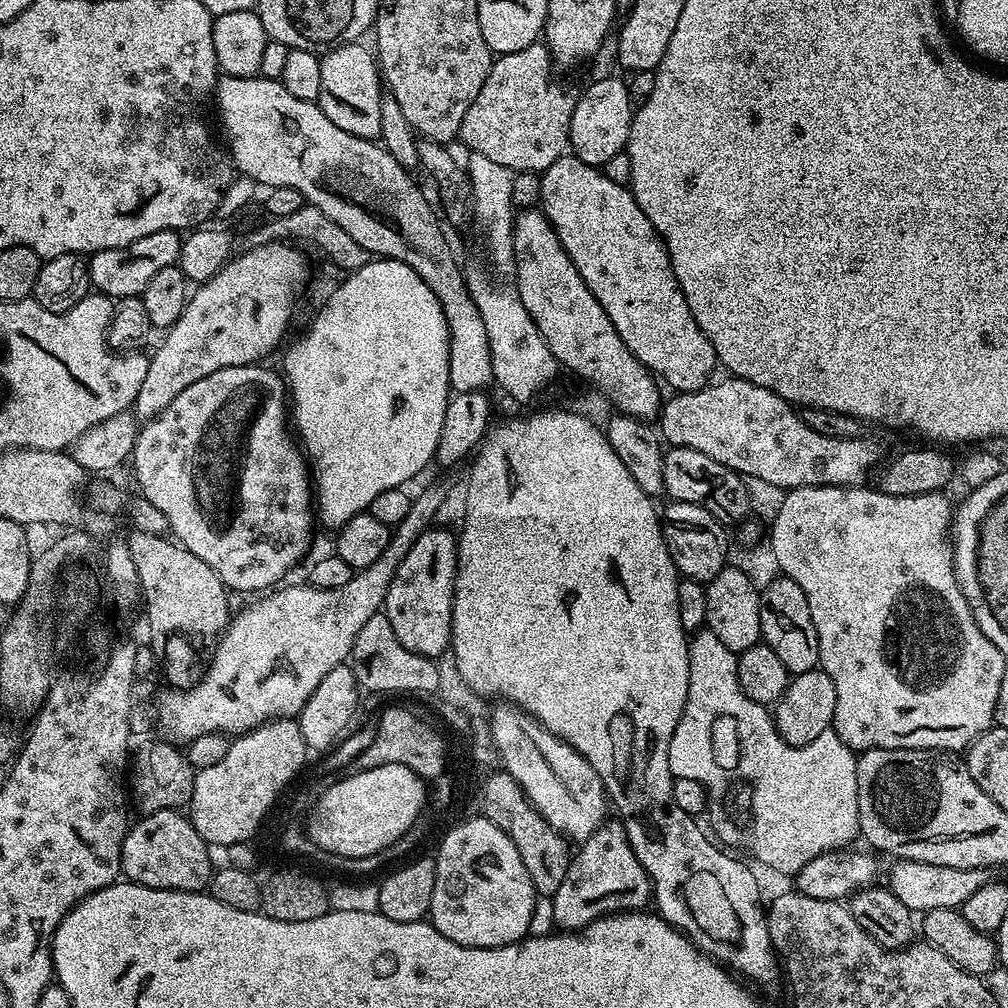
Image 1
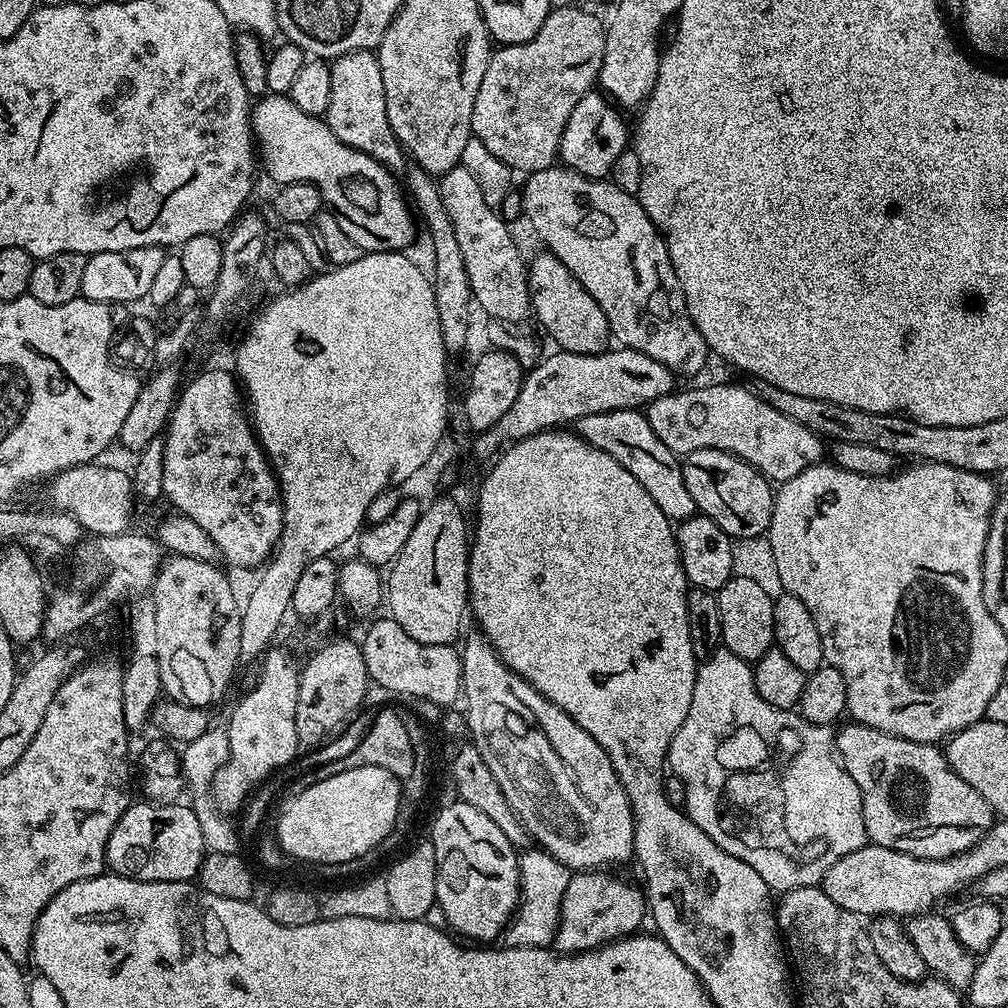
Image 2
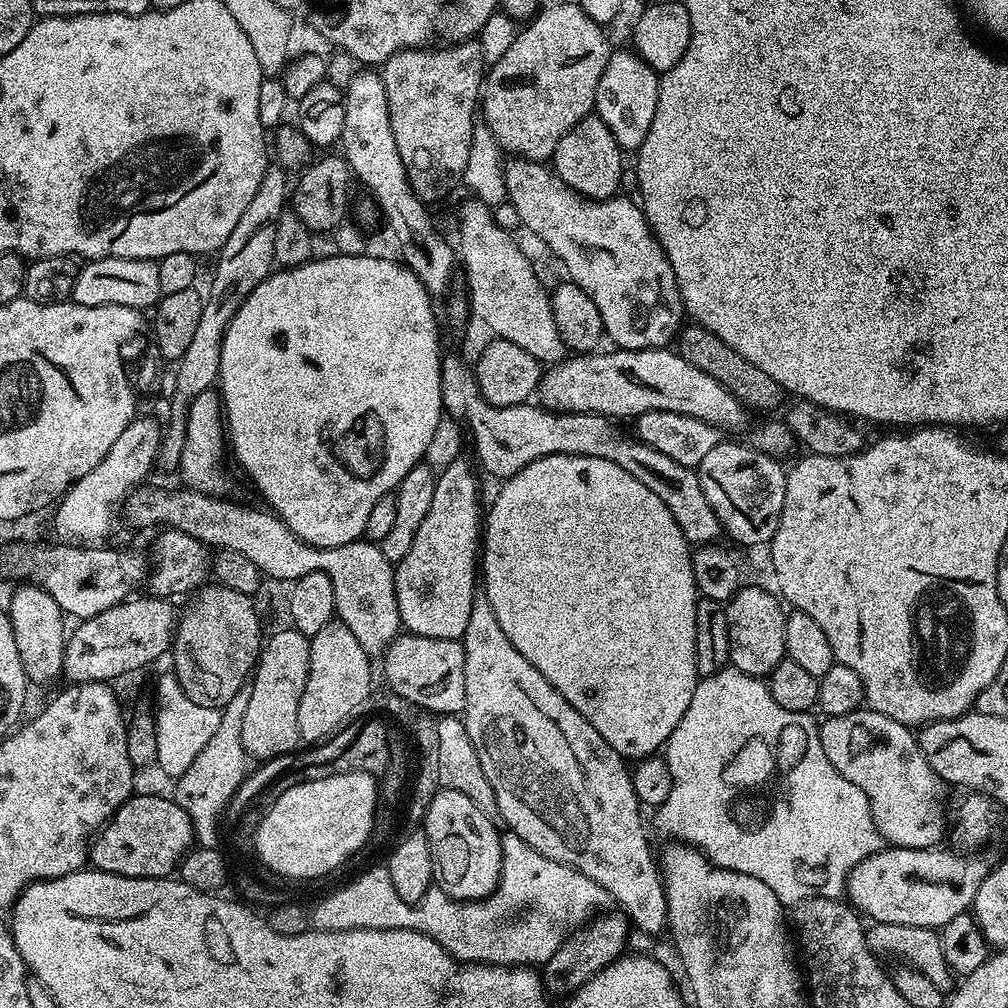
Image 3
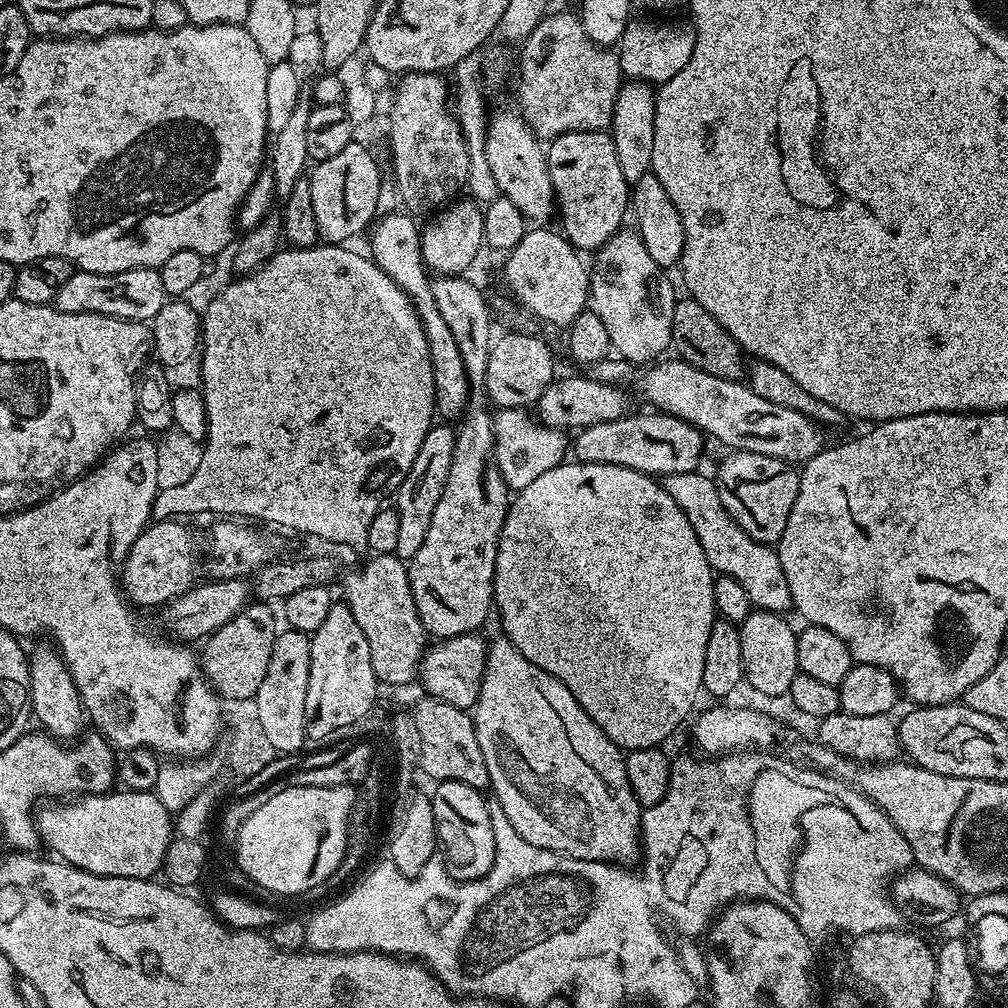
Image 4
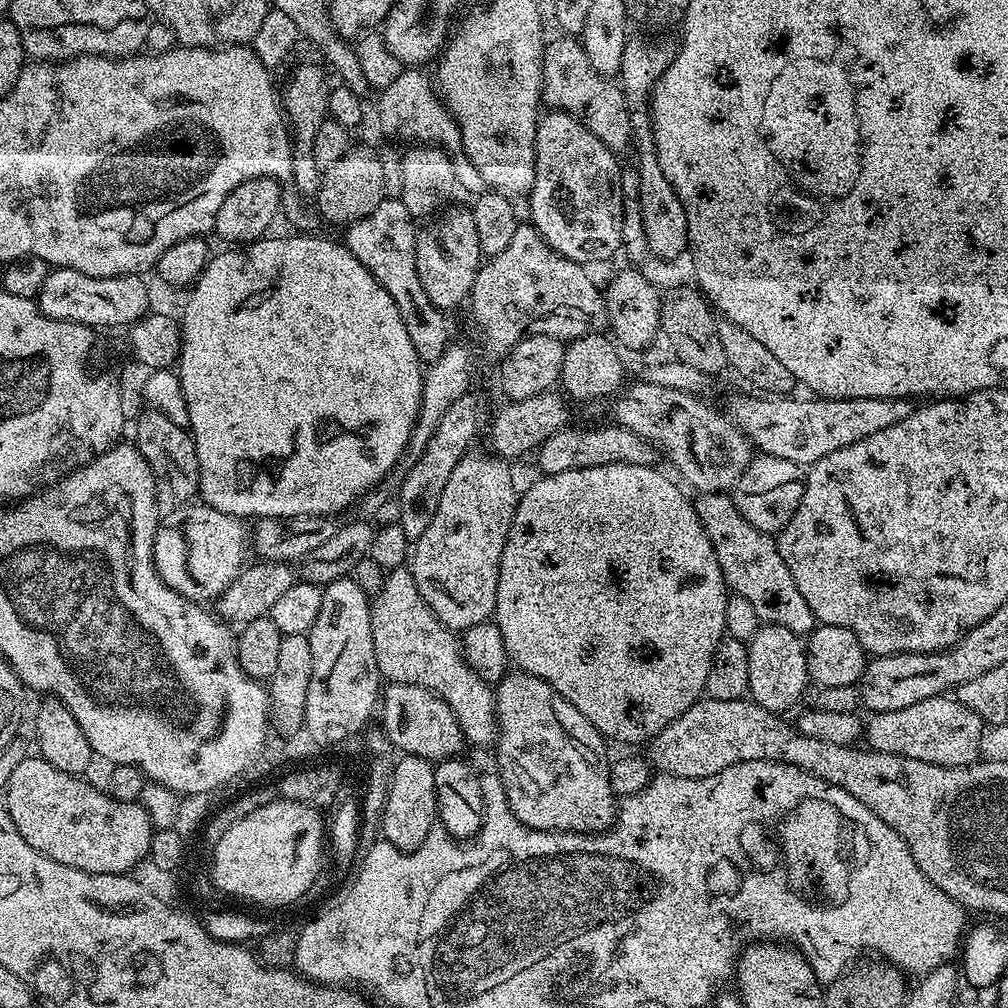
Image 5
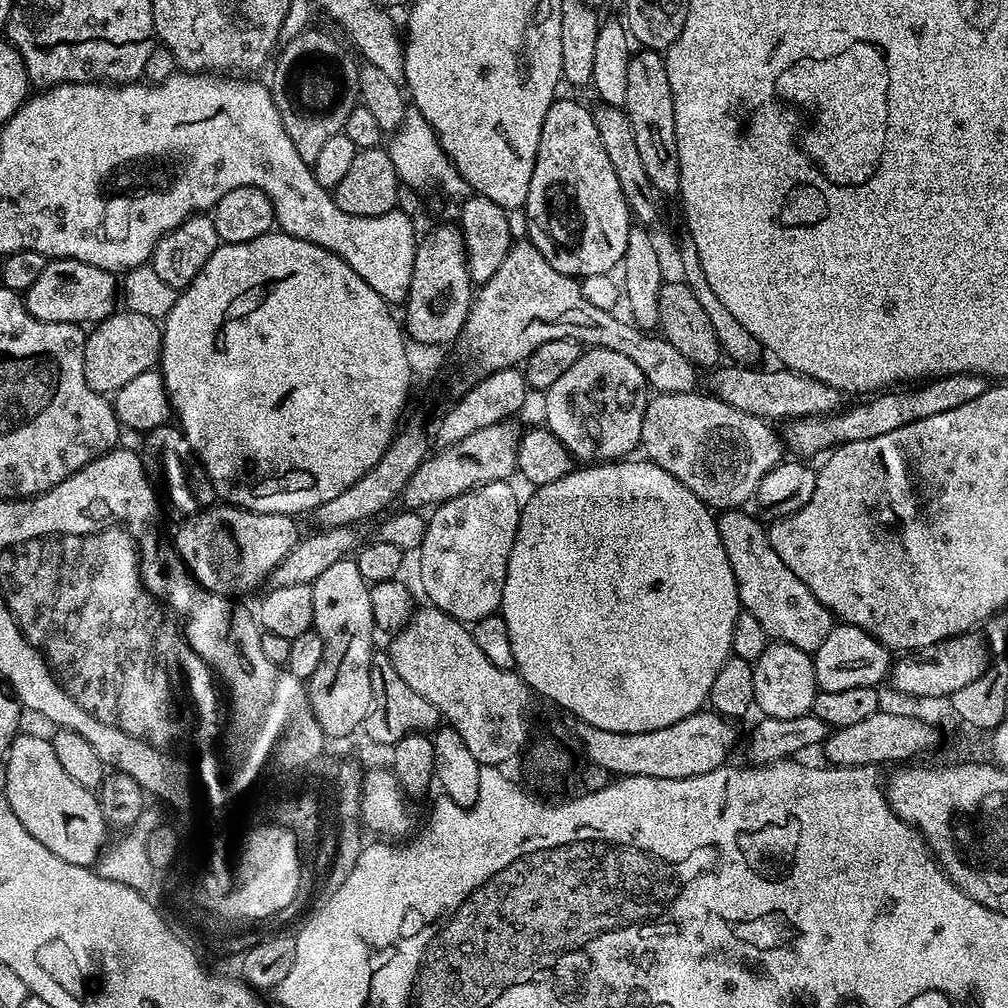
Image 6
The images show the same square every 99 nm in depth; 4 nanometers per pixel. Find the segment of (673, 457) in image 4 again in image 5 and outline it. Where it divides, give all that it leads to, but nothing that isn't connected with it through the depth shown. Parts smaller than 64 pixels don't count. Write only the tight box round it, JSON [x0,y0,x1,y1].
[535,422,657,476]

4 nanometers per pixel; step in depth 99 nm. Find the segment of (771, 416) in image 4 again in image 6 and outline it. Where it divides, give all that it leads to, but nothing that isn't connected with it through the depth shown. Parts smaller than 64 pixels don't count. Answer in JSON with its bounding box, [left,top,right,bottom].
[782,372,988,458]

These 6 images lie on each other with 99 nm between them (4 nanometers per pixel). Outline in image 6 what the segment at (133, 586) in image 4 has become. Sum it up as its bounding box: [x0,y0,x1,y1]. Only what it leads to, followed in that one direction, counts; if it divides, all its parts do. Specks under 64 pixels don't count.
[174,506,302,598]

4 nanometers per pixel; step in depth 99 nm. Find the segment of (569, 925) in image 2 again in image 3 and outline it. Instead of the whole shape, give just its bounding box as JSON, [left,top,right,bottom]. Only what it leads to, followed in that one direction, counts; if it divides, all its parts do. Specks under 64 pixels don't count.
[542,910,630,998]

